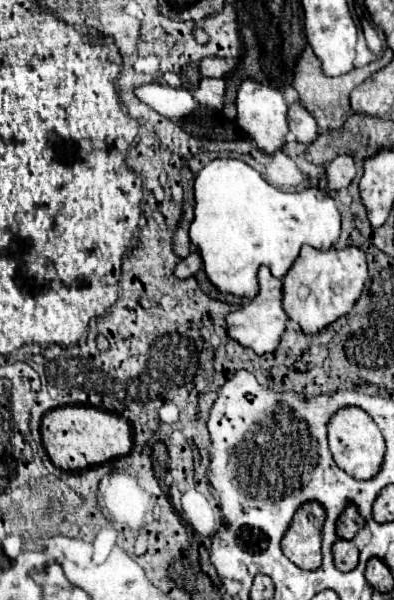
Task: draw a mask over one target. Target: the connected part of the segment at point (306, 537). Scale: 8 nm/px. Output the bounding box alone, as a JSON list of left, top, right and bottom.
[283,502,325,570]

